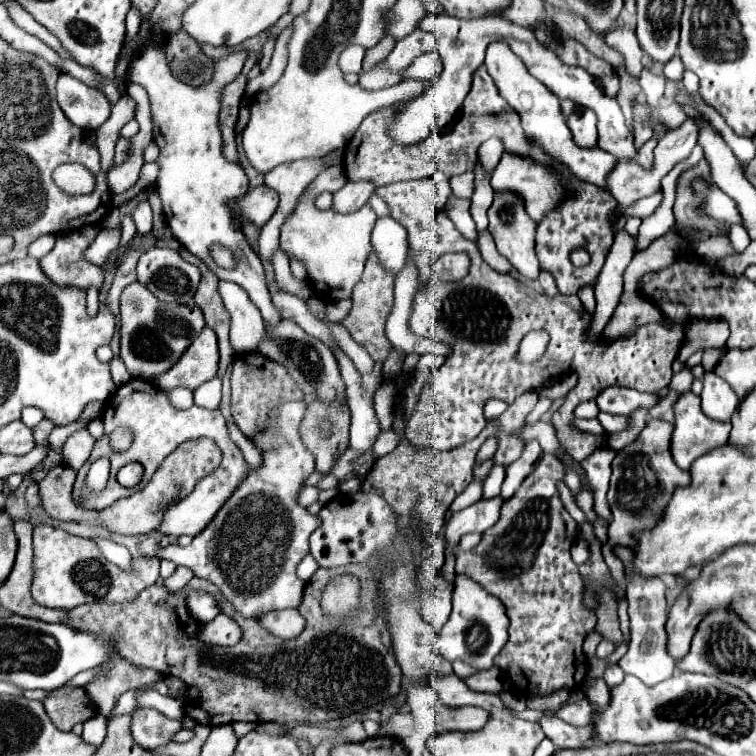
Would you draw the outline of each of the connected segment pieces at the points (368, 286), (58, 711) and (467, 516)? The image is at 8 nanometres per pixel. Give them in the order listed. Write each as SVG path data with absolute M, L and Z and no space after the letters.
M372 253L366 261L366 269L364 269L364 275L360 279L360 283L354 287L354 293L352 293L352 311L348 313L348 317L342 321L342 325L348 329L348 333L354 337L356 343L360 343L372 359L384 363L384 359L388 357L390 349L392 349L392 343L388 341L386 337L386 331L384 331L384 325L386 325L386 319L388 319L388 313L392 309L392 303L394 303L394 275L388 273L378 261L376 261L376 255Z
M60 687L42 703L52 723L62 731L72 731L76 723L84 723L98 713L96 703L88 697L84 687Z
M494 497L494 499L482 499L476 505L470 505L468 509L454 513L444 531L444 553L456 549L462 535L472 531L484 533L486 529L490 529L500 517L500 507L502 507L500 497Z

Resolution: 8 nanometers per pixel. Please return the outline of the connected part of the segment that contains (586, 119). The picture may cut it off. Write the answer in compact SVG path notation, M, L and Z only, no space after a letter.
M574 107L574 111L568 115L568 127L574 135L574 141L578 145L596 145L598 129L596 129L596 115L592 111L584 111L582 107Z

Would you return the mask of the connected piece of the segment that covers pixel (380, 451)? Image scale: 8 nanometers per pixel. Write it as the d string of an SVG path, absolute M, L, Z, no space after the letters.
M384 433L384 435L380 435L378 441L376 441L376 445L374 445L374 453L376 453L378 457L382 457L382 455L394 451L394 449L396 449L396 435L394 435L394 433Z

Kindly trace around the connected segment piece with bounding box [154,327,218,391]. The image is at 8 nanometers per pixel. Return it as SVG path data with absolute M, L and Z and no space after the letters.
M204 327L202 333L192 341L180 361L166 371L164 375L154 377L156 387L160 389L174 389L174 387L188 387L196 389L202 383L210 381L218 371L218 341L216 333L210 327Z

